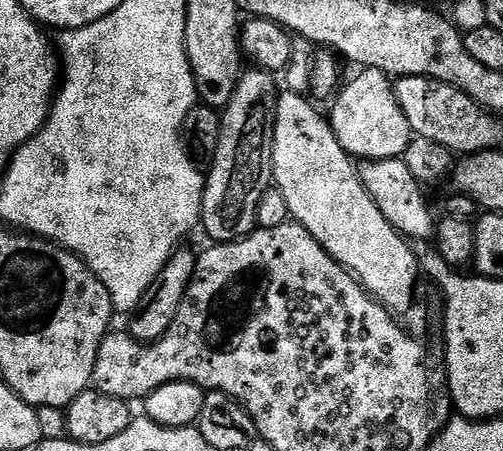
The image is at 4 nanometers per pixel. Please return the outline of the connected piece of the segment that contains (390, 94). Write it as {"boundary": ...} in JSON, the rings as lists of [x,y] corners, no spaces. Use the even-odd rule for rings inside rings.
{"boundary":[[[362,69],[357,72],[358,76],[350,84],[343,86],[337,92],[333,100],[334,108],[328,111],[330,127],[336,133],[336,141],[347,153],[358,161],[369,161],[371,159],[400,159],[403,158],[410,144],[412,132],[404,113],[400,109],[394,97],[394,85],[391,76],[382,71]]]}

